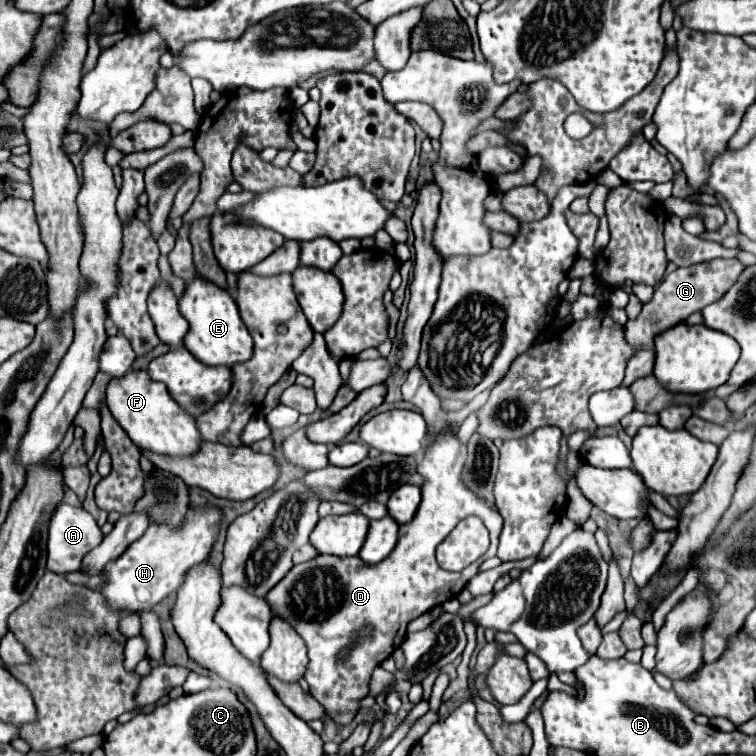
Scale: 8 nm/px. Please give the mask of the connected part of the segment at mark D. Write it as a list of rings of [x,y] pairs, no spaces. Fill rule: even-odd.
[[[444,432],[444,434],[434,436],[432,444],[424,450],[422,462],[418,462],[418,472],[424,476],[420,508],[416,510],[416,516],[408,524],[400,526],[398,544],[396,544],[394,552],[390,552],[390,556],[386,556],[386,560],[370,566],[370,564],[364,564],[358,556],[338,558],[338,556],[320,554],[306,564],[296,564],[266,594],[266,600],[272,606],[272,612],[276,616],[284,618],[288,624],[292,624],[298,630],[298,634],[304,638],[304,642],[308,646],[308,666],[306,666],[304,680],[310,686],[310,694],[324,706],[326,716],[332,718],[336,722],[336,726],[350,724],[352,718],[358,714],[360,700],[368,694],[368,682],[370,682],[372,670],[376,666],[380,666],[396,648],[400,648],[400,644],[406,638],[408,622],[418,618],[420,614],[432,610],[434,606],[440,606],[450,598],[456,598],[460,594],[460,590],[468,584],[468,580],[480,572],[480,564],[486,558],[496,556],[498,536],[502,530],[502,516],[498,514],[498,510],[492,510],[484,500],[476,498],[474,494],[468,492],[466,486],[462,486],[460,474],[462,474],[464,460],[466,460],[466,446],[462,446],[458,442],[456,432]],[[470,514],[478,516],[486,524],[486,528],[490,532],[490,548],[482,558],[478,558],[474,564],[466,566],[464,570],[446,572],[438,566],[434,550],[454,530],[454,526]],[[364,626],[370,626],[372,632],[364,634],[362,632]],[[348,646],[352,646],[348,656],[338,658],[338,654]]]

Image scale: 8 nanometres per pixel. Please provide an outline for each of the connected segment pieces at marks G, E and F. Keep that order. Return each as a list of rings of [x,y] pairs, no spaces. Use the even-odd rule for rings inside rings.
[[[716,258],[700,264],[690,264],[686,268],[676,268],[656,286],[654,298],[648,304],[644,304],[640,316],[624,326],[628,344],[634,344],[636,348],[652,348],[654,336],[658,336],[658,332],[664,332],[680,322],[686,322],[690,314],[700,312],[704,306],[720,300],[736,284],[744,268],[746,266],[738,258],[730,260]]]
[[[196,276],[186,284],[184,294],[178,300],[178,308],[182,316],[188,320],[190,328],[182,340],[184,348],[188,348],[200,362],[208,366],[228,366],[232,368],[236,362],[246,362],[252,356],[252,336],[248,334],[234,298],[214,282]]]
[[[130,370],[126,376],[112,378],[106,388],[106,406],[128,438],[140,448],[168,456],[188,456],[194,454],[202,442],[196,430],[196,420],[182,412],[166,392],[166,386],[150,380],[146,370]]]

